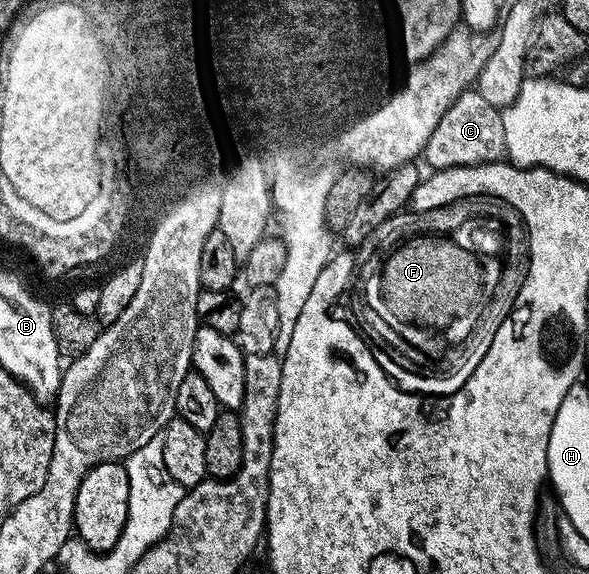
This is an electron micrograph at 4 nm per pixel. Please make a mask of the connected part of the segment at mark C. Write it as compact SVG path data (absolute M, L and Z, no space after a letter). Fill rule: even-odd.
M477 90L462 92L445 110L437 128L429 134L423 148L422 159L427 160L428 169L477 166L502 161L505 156L505 130L500 109L493 107Z

